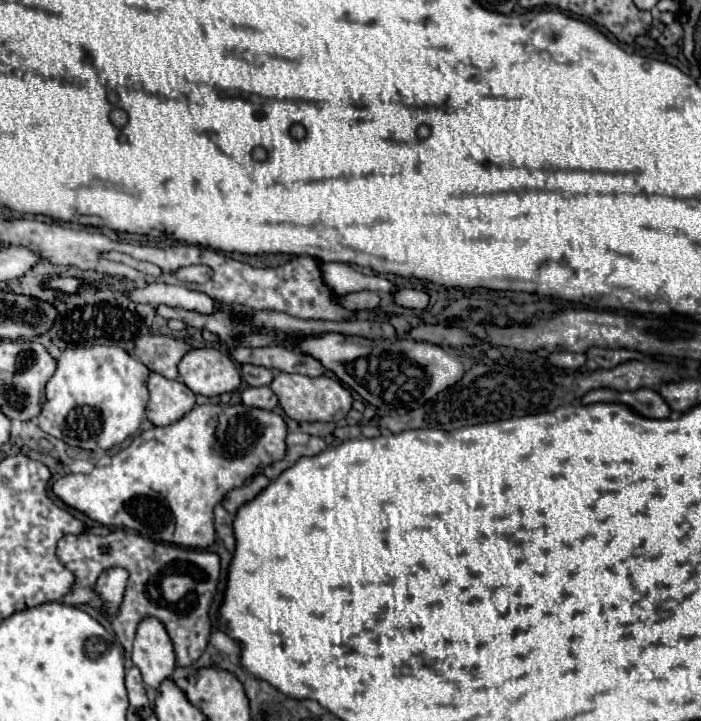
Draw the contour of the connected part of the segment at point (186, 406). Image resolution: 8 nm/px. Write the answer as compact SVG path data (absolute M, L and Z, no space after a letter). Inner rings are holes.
M150 372L148 390L150 400L146 406L146 414L154 426L174 424L194 406L194 392L186 384L178 380L166 380L158 372Z

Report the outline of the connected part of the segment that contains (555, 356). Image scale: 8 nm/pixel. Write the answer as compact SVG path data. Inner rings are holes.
M552 352L548 358L558 368L576 370L586 362L586 354L574 354L574 352Z

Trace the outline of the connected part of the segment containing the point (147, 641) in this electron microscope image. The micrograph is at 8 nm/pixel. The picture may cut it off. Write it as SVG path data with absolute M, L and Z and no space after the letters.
M146 618L138 624L132 662L138 666L144 684L156 692L164 680L172 678L176 668L174 648L160 620Z

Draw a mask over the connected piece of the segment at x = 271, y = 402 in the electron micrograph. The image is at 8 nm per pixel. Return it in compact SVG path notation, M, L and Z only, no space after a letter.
M268 386L246 388L242 392L242 400L244 400L246 406L262 408L262 410L274 410L278 406L278 398L276 398L276 394Z

